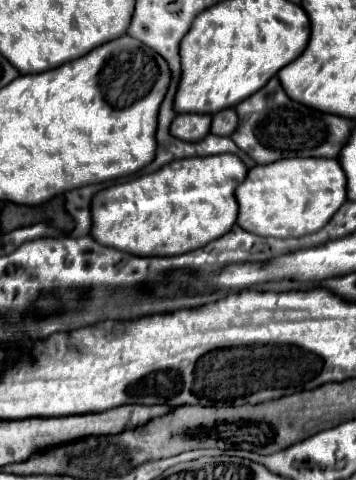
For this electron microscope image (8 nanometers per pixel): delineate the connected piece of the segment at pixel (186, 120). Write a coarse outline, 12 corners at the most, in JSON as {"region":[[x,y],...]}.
{"region":[[178,114],[170,126],[176,138],[198,142],[210,132],[212,116]]}

